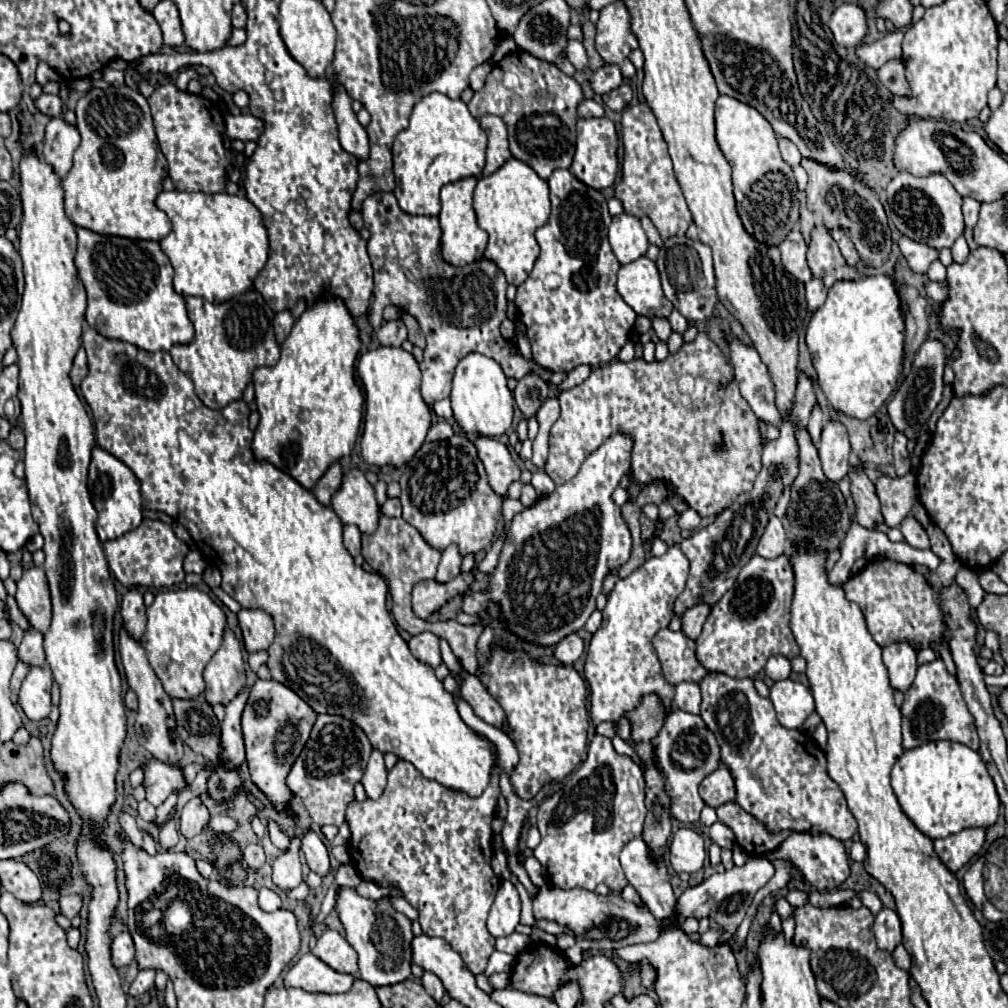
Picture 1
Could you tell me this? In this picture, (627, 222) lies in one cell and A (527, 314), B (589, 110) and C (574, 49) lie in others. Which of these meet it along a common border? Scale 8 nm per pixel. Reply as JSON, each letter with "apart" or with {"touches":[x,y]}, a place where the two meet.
{"A":{"touches":[610,244]},"B":"apart","C":"apart"}

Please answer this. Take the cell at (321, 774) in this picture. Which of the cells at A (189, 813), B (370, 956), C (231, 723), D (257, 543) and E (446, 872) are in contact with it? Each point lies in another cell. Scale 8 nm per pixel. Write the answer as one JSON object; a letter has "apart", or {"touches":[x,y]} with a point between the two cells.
{"A":"apart","B":"apart","C":"apart","D":{"touches":[352,723]},"E":{"touches":[346,808]}}

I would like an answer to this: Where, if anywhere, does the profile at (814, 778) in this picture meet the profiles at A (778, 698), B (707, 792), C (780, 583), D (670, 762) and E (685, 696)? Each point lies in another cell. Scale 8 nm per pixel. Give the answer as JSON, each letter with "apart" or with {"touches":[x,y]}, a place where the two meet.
{"A":{"touches":[778,719]},"B":{"touches":[734,779]},"C":{"touches":[731,675]},"D":{"touches":[714,735]},"E":{"touches":[701,698]}}

